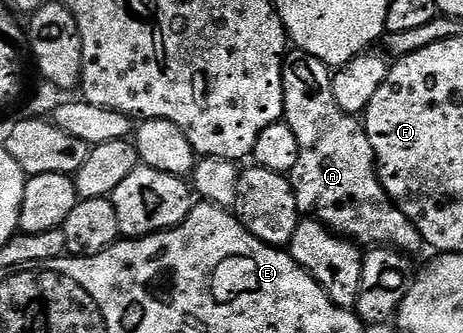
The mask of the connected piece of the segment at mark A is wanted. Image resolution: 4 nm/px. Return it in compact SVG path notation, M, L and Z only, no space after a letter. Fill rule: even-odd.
M296 47L286 52L283 63L283 120L291 127L291 131L295 131L295 139L299 139L299 159L295 159L291 182L300 212L320 221L334 233L358 246L392 247L406 255L413 255L423 245L419 231L385 194L381 180L377 177L377 157L373 153L371 139L367 139L364 124L356 116L345 113L336 103L332 79L330 66L315 59L315 55L307 55L307 51Z

